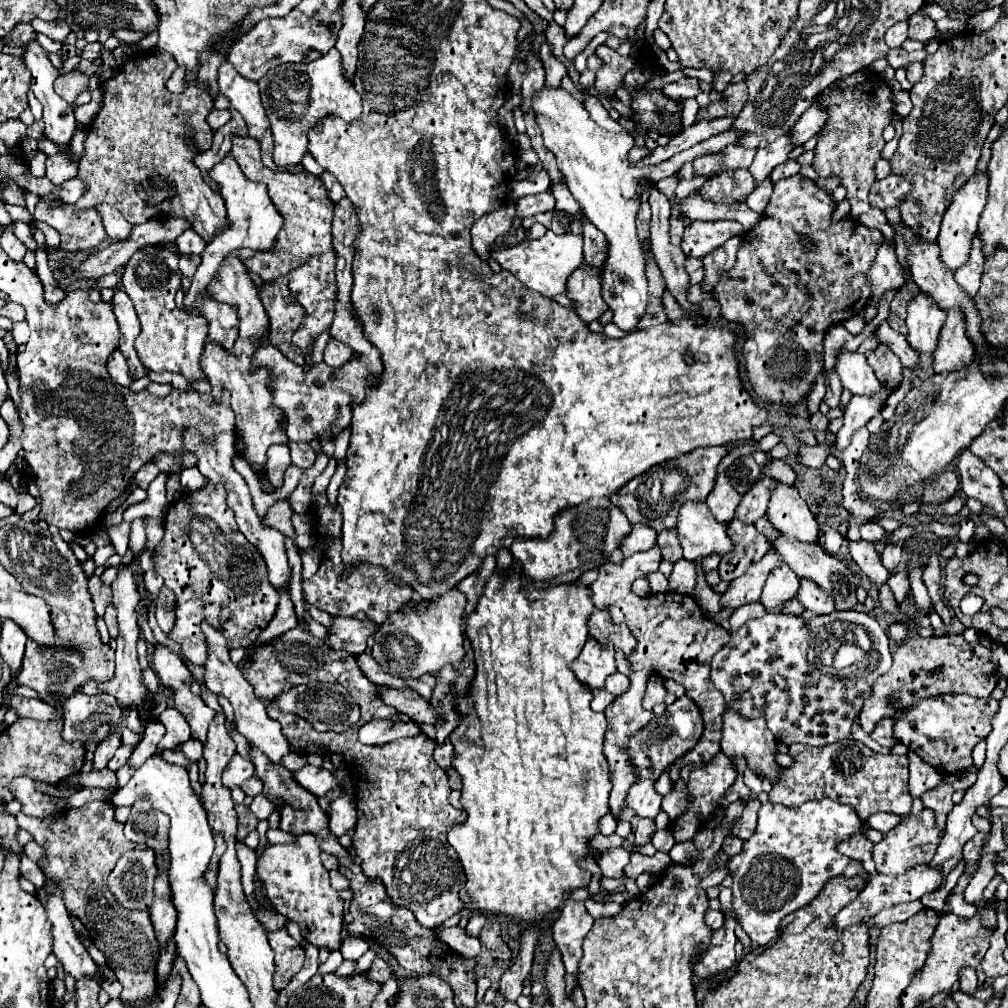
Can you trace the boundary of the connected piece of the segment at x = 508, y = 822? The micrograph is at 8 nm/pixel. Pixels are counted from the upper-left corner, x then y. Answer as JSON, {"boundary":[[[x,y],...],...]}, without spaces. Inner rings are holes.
{"boundary":[[[498,571],[492,573],[492,577],[486,581],[486,587],[482,591],[482,597],[478,599],[476,609],[466,615],[466,637],[472,643],[474,655],[476,655],[476,675],[468,687],[468,697],[454,699],[454,707],[460,715],[460,725],[450,733],[450,743],[454,745],[454,757],[452,767],[462,779],[462,807],[468,813],[466,821],[452,827],[448,831],[448,843],[458,853],[458,859],[462,863],[466,885],[460,891],[460,899],[466,903],[468,909],[490,909],[494,913],[506,913],[518,921],[524,923],[536,923],[542,921],[542,917],[558,907],[560,901],[564,901],[564,891],[568,889],[580,889],[590,883],[590,873],[580,869],[580,859],[588,855],[588,839],[598,833],[598,819],[610,811],[608,807],[608,795],[612,789],[608,763],[602,753],[604,743],[604,731],[608,729],[604,713],[594,713],[590,709],[592,693],[588,687],[584,687],[576,675],[570,671],[570,663],[580,655],[580,649],[584,647],[588,639],[588,615],[594,611],[592,599],[590,599],[590,587],[588,585],[572,585],[572,583],[560,583],[550,585],[544,589],[536,589],[534,581],[528,581],[526,589],[522,587],[522,575],[506,575],[502,577]]]}

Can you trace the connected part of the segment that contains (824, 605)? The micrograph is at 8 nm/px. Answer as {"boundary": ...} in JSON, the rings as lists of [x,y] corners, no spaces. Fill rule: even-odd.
{"boundary":[[[802,579],[800,583],[800,591],[796,593],[796,599],[808,609],[814,611],[818,615],[826,615],[834,611],[834,603],[832,597],[824,591],[820,591],[820,587],[816,587],[816,583],[812,583],[810,579]]]}

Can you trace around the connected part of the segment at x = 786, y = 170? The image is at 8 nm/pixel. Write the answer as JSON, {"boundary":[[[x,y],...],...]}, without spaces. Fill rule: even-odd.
{"boundary":[[[796,160],[786,161],[776,166],[770,174],[771,182],[774,185],[780,179],[792,177],[799,173],[801,165]]]}

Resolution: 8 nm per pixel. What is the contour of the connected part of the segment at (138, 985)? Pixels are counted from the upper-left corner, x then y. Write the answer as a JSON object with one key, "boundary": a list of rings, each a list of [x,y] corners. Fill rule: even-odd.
{"boundary":[[[94,801],[88,803],[80,809],[70,809],[64,815],[58,815],[56,819],[46,817],[46,819],[38,819],[38,817],[28,817],[24,813],[16,815],[16,821],[22,829],[26,829],[28,833],[34,835],[34,841],[40,843],[45,849],[44,858],[38,863],[39,867],[44,871],[44,875],[48,877],[50,884],[57,885],[64,895],[64,905],[68,907],[70,915],[76,915],[84,927],[88,927],[88,933],[92,935],[94,945],[104,953],[106,957],[106,965],[114,971],[116,979],[124,985],[122,989],[122,999],[124,1001],[146,1001],[152,999],[156,995],[156,961],[158,961],[158,953],[160,953],[160,945],[156,941],[154,929],[152,929],[152,921],[148,911],[140,911],[140,909],[126,909],[122,907],[114,895],[108,891],[106,885],[106,877],[110,875],[112,867],[116,865],[116,861],[132,851],[136,847],[136,843],[128,841],[124,837],[124,825],[114,821],[114,807],[110,801]]]}

